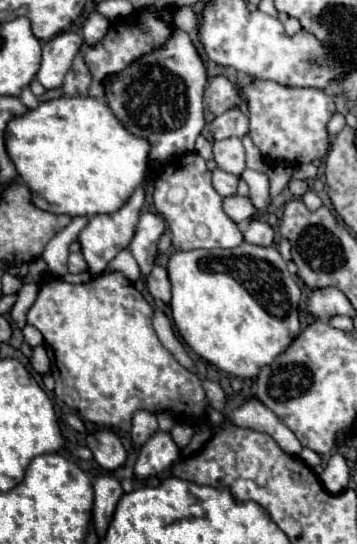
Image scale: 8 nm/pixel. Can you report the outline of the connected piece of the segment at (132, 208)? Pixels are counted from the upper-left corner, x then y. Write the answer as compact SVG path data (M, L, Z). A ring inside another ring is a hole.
M144 186L136 188L136 192L132 194L132 198L114 214L98 214L98 216L92 216L88 226L80 232L80 244L82 244L82 254L88 262L88 268L90 268L90 274L92 276L98 276L104 272L104 268L108 266L108 262L124 248L128 248L134 232L136 232L136 224L138 224L138 216L140 216L140 208L144 204Z

